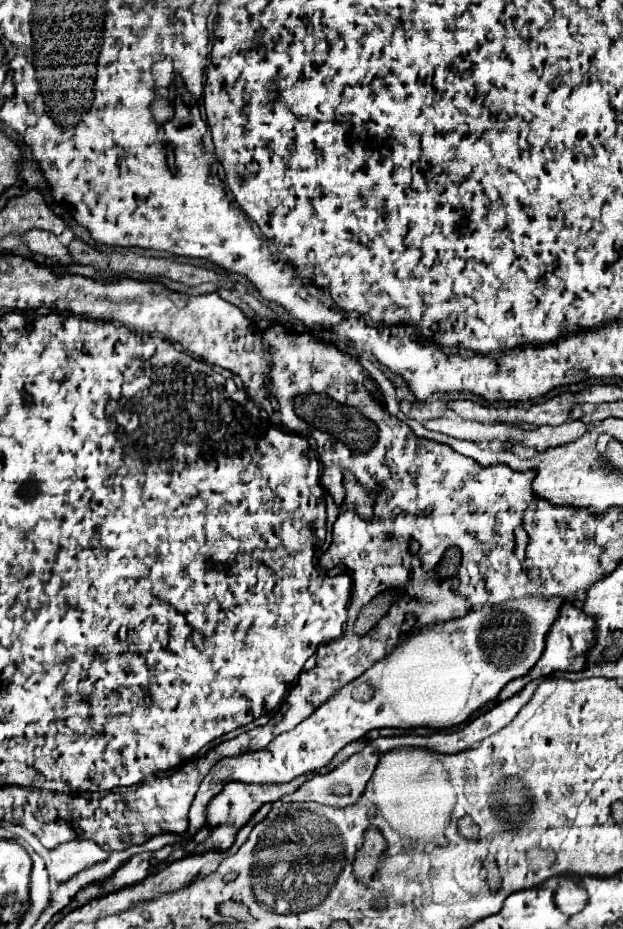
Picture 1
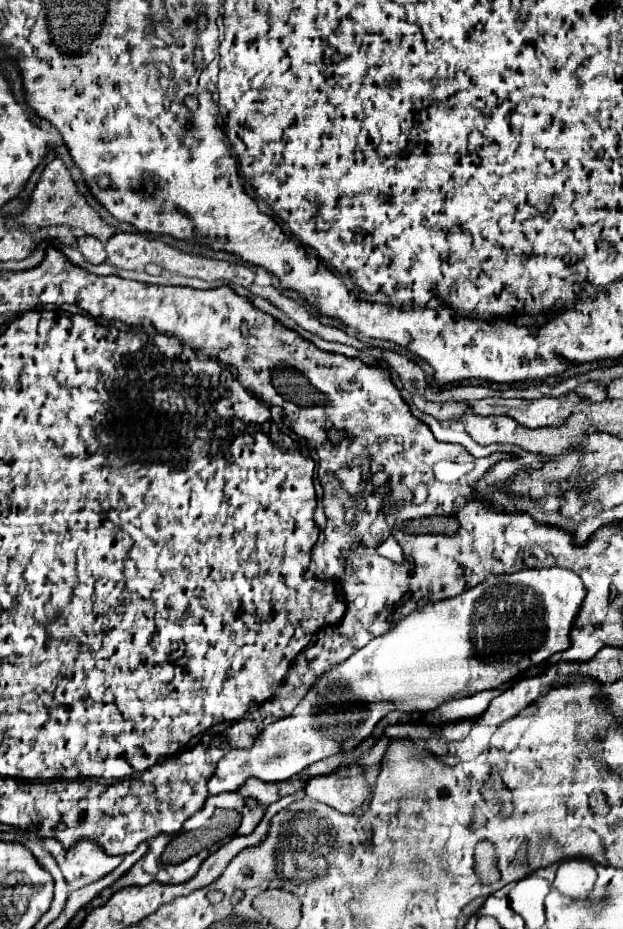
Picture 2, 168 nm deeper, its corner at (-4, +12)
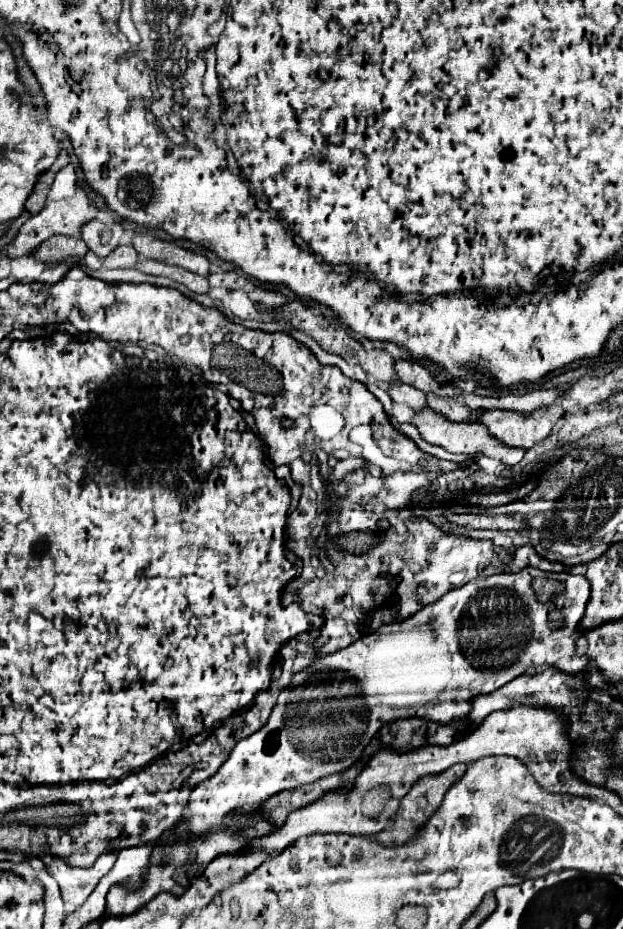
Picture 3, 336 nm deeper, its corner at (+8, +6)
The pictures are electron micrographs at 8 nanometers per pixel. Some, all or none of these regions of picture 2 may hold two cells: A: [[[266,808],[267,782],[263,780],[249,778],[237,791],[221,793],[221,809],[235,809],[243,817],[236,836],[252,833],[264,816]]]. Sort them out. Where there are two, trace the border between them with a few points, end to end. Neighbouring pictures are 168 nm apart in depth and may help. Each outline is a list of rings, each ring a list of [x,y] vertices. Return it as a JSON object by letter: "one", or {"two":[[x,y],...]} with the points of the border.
{"A":"one"}

